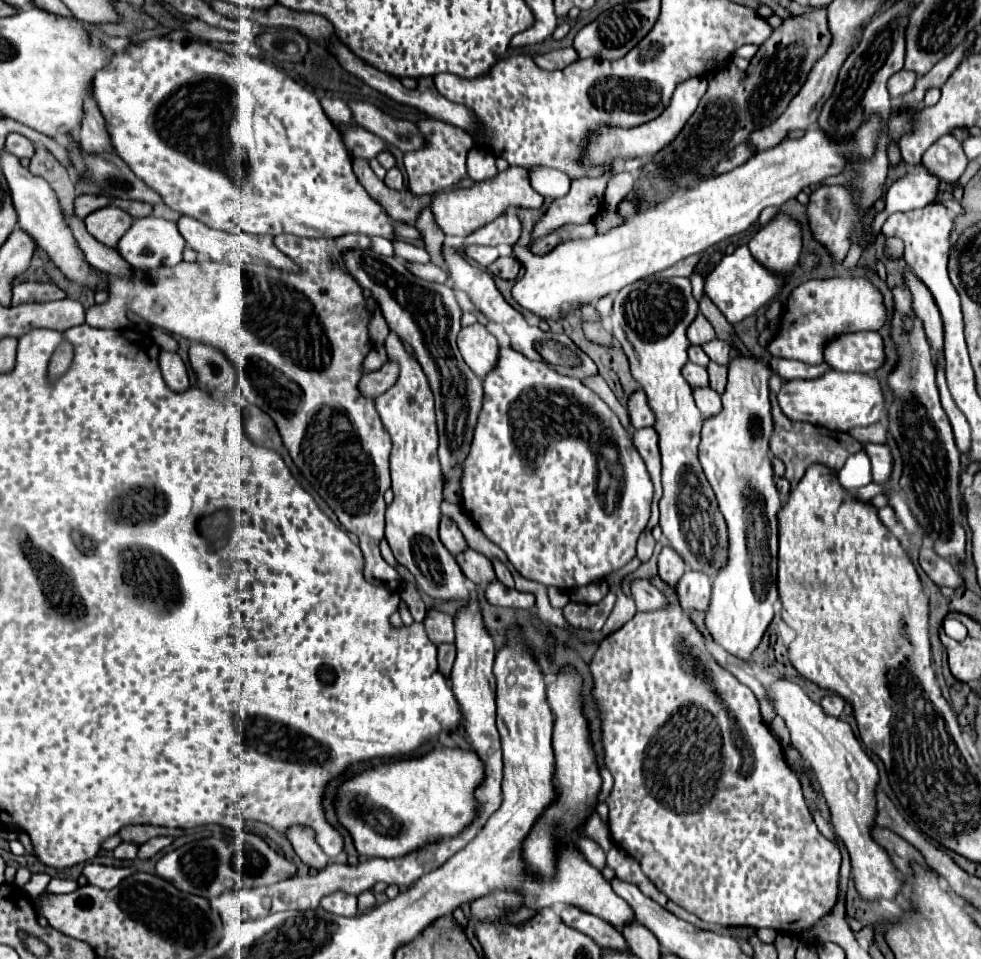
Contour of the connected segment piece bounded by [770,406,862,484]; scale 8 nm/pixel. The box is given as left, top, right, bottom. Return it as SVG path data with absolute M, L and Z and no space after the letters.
M772 408L772 416L774 416L774 434L770 440L770 450L776 458L780 458L786 466L786 480L790 484L798 484L800 478L804 476L806 468L812 464L824 464L826 468L830 468L832 472L838 472L844 462L848 460L850 454L856 454L862 444L856 442L854 438L824 438L824 428L820 426L812 426L812 424L804 424L804 422L792 422L788 418L784 418L784 414L780 412L780 408Z

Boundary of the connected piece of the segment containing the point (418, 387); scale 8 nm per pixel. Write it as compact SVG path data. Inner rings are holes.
M394 334L386 338L386 352L392 354L392 358L400 358L400 378L390 390L376 398L376 410L380 410L382 424L390 432L394 444L390 454L394 502L386 508L386 540L396 560L414 576L420 592L440 602L466 602L470 596L466 578L454 556L438 538L442 472L436 454L438 432L432 390L420 364L410 358Z

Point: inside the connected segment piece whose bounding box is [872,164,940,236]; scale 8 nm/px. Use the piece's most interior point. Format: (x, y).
(912, 191)

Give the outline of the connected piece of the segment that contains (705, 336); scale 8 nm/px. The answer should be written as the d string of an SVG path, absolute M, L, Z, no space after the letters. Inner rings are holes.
M698 314L698 316L694 318L694 322L688 326L688 340L690 340L692 344L702 346L704 342L710 342L710 340L714 340L714 338L716 338L716 332L714 332L712 324L710 324L702 314Z

